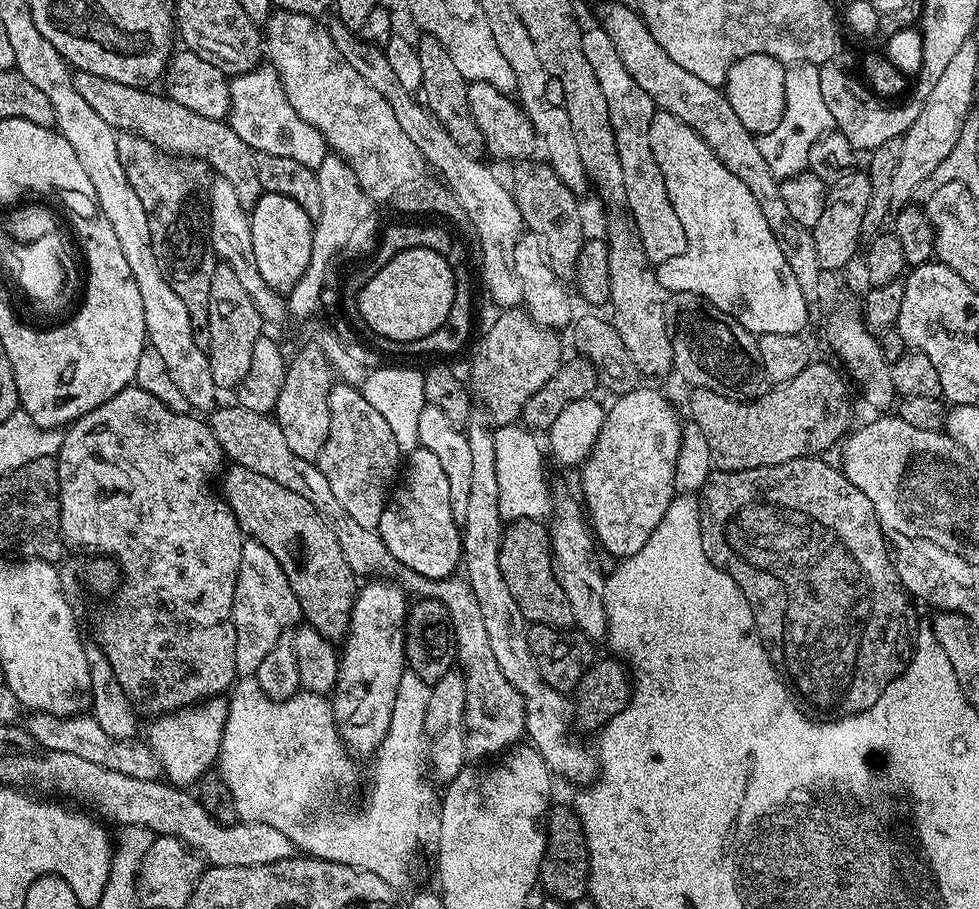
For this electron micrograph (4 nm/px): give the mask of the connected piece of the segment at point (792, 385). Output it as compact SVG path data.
M810 362L806 370L802 370L802 374L769 387L768 392L756 400L735 400L726 398L722 394L714 394L714 390L692 388L688 396L688 412L692 415L689 417L691 423L696 424L698 430L702 430L702 434L706 434L713 465L721 472L769 468L778 466L782 462L790 462L794 458L820 456L827 448L836 443L839 445L853 427L853 393L850 391L849 381L839 371L837 372L828 364Z

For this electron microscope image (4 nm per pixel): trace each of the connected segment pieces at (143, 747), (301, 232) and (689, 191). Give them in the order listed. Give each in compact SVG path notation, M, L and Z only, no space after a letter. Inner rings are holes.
M34 712L27 717L26 729L35 743L44 750L62 750L66 754L78 754L86 762L94 762L108 770L118 770L118 774L130 774L130 778L143 780L161 779L162 769L156 752L143 739L119 740L110 738L106 730L90 714L75 716L55 716L45 712Z
M265 192L258 198L255 207L250 210L250 238L254 246L254 262L258 274L262 274L262 282L270 286L281 294L286 294L298 286L298 278L306 274L306 266L310 266L310 250L312 249L312 230L314 221L311 216L302 210L302 206L293 198L288 198L283 194Z
M657 110L654 114L654 118L650 122L650 150L654 150L654 162L658 162L658 170L662 170L662 182L666 182L666 194L670 194L670 202L674 202L674 211L678 213L678 219L682 221L682 230L686 230L686 242L688 243L686 250L682 250L682 254L678 254L678 258L670 258L670 262L655 265L656 277L658 282L662 282L665 292L698 294L709 300L714 306L718 306L718 310L730 314L744 329L753 334L803 333L805 331L803 328L808 324L810 306L802 294L802 286L798 286L798 278L794 278L794 270L790 270L790 262L786 262L786 254L782 254L782 246L778 246L778 238L774 234L771 222L766 218L766 214L762 214L762 209L758 207L758 201L754 199L754 194L750 194L750 186L746 186L746 182L742 182L742 178L734 178L734 174L730 174L730 170L726 170L726 166L722 166L722 162L716 157L714 150L710 150L710 146L706 146L706 142L701 136L694 130L690 130L690 126L686 126L686 122L682 122L682 118L674 118L674 114L669 112Z

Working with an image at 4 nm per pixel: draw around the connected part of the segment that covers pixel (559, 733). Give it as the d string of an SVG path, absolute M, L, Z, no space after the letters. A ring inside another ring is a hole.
M472 422L467 425L466 431L470 442L470 454L472 456L472 472L470 474L470 499L466 506L466 518L462 522L462 535L460 537L460 551L462 553L462 572L468 581L468 585L474 590L474 596L478 598L478 606L482 609L482 622L486 622L486 634L490 638L490 650L494 650L494 660L502 670L506 682L518 690L518 694L524 703L524 731L533 748L542 754L546 766L552 771L553 777L569 780L572 784L587 786L598 775L598 760L595 755L588 753L588 748L579 740L581 737L568 736L568 727L574 724L571 699L565 693L559 692L554 686L550 686L542 678L540 667L536 664L534 654L530 650L528 641L529 625L526 623L522 610L518 610L518 602L514 602L510 589L506 587L506 578L502 578L502 566L498 566L498 554L500 553L500 539L504 533L506 524L500 518L498 510L498 469L494 466L494 438L489 429Z

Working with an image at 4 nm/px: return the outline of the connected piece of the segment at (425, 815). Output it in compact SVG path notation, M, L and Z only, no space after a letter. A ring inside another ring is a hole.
M406 670L402 674L402 682L398 682L398 692L400 700L394 698L390 730L386 730L386 738L382 738L370 760L372 785L368 788L368 797L364 800L361 812L332 809L335 780L343 778L344 767L350 756L344 747L344 741L340 739L340 731L332 713L332 701L319 692L301 690L289 700L272 700L260 688L255 676L237 679L228 700L228 718L222 736L218 772L220 776L226 772L228 776L244 776L244 808L252 808L252 816L256 816L255 822L274 826L274 830L286 834L293 847L303 855L317 856L319 860L338 862L366 870L370 874L378 874L378 878L382 878L382 882L391 888L403 890L408 884L408 871L412 868L412 859L415 858L420 843L437 823L438 796L428 785L429 777L426 775L430 765L424 727L432 685L422 682L418 674Z

